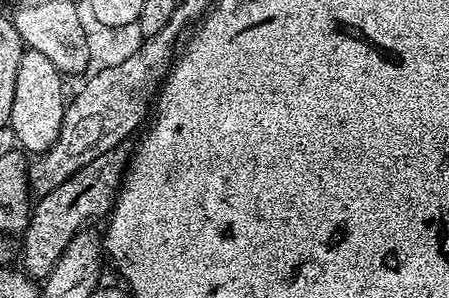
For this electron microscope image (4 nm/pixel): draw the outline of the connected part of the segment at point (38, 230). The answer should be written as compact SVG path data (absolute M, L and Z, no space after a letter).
M125 147L107 151L99 155L99 159L91 159L91 163L87 163L87 167L79 170L74 177L59 183L55 191L36 198L29 214L29 226L23 234L25 246L19 249L19 257L25 260L24 272L37 279L52 273L57 260L73 241L73 236L82 232L92 217L104 218L112 210L130 160L130 150L125 150Z

